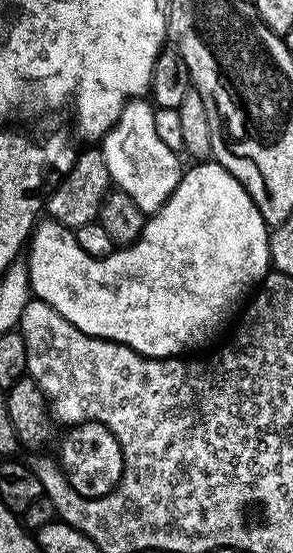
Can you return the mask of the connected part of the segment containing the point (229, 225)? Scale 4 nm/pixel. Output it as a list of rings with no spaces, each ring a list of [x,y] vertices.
[[[200,161],[183,172],[174,189],[174,193],[168,198],[167,203],[163,203],[158,210],[151,212],[150,217],[145,218],[144,228],[138,239],[133,243],[121,246],[113,250],[111,255],[96,259],[93,255],[87,255],[78,245],[75,234],[69,228],[60,223],[51,221],[37,222],[26,247],[28,259],[28,285],[31,294],[35,298],[41,299],[43,303],[48,303],[70,325],[74,325],[82,333],[92,335],[96,339],[108,339],[111,343],[121,343],[130,349],[134,349],[139,355],[145,355],[147,359],[174,359],[187,356],[189,353],[196,353],[199,347],[204,347],[207,343],[212,343],[224,331],[224,326],[232,319],[232,314],[241,310],[242,304],[259,288],[260,284],[270,273],[272,267],[272,254],[270,253],[270,227],[265,223],[262,214],[259,213],[258,206],[251,200],[250,193],[215,161]]]

